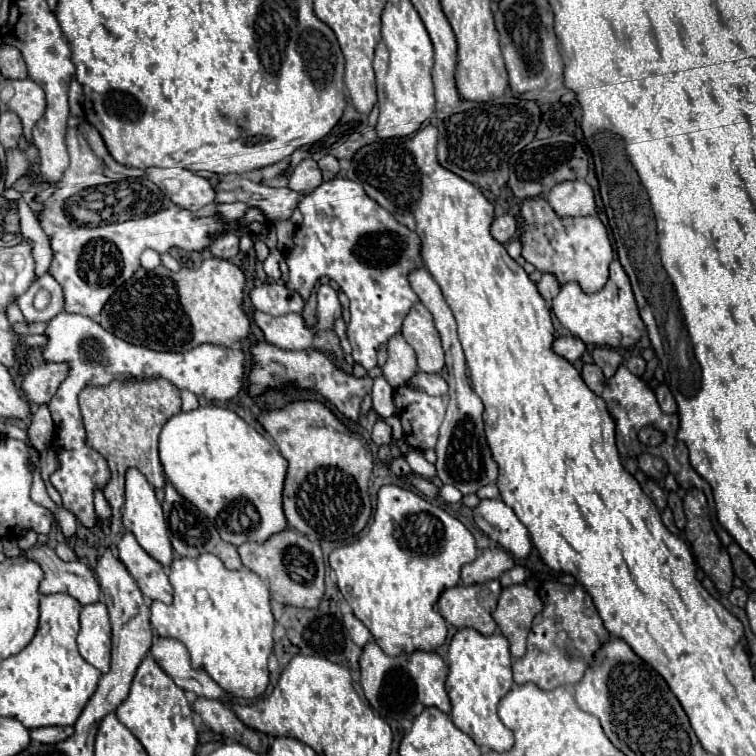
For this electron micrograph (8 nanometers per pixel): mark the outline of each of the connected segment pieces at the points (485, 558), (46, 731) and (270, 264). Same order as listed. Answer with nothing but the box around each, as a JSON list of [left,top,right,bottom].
[[462,547,514,585],[30,727,70,743],[264,249,282,281]]

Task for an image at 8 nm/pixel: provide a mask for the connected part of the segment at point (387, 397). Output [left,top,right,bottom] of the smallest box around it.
[372,377,396,419]

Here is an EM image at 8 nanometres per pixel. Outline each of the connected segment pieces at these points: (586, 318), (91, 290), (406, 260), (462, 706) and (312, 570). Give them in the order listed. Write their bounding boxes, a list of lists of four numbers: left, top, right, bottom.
[[552,259,644,347],[12,129,264,317],[286,177,422,369],[446,629,514,751],[238,529,324,609]]

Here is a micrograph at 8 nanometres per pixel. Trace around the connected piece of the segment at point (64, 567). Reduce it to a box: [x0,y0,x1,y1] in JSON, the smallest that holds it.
[2,539,100,605]

